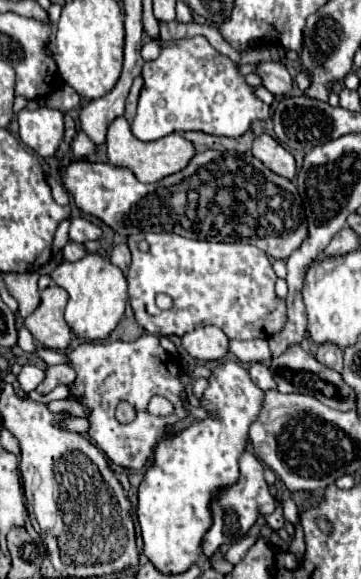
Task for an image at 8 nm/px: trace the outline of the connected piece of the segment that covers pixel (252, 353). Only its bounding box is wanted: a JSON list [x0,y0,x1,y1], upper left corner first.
[229,339,271,363]

